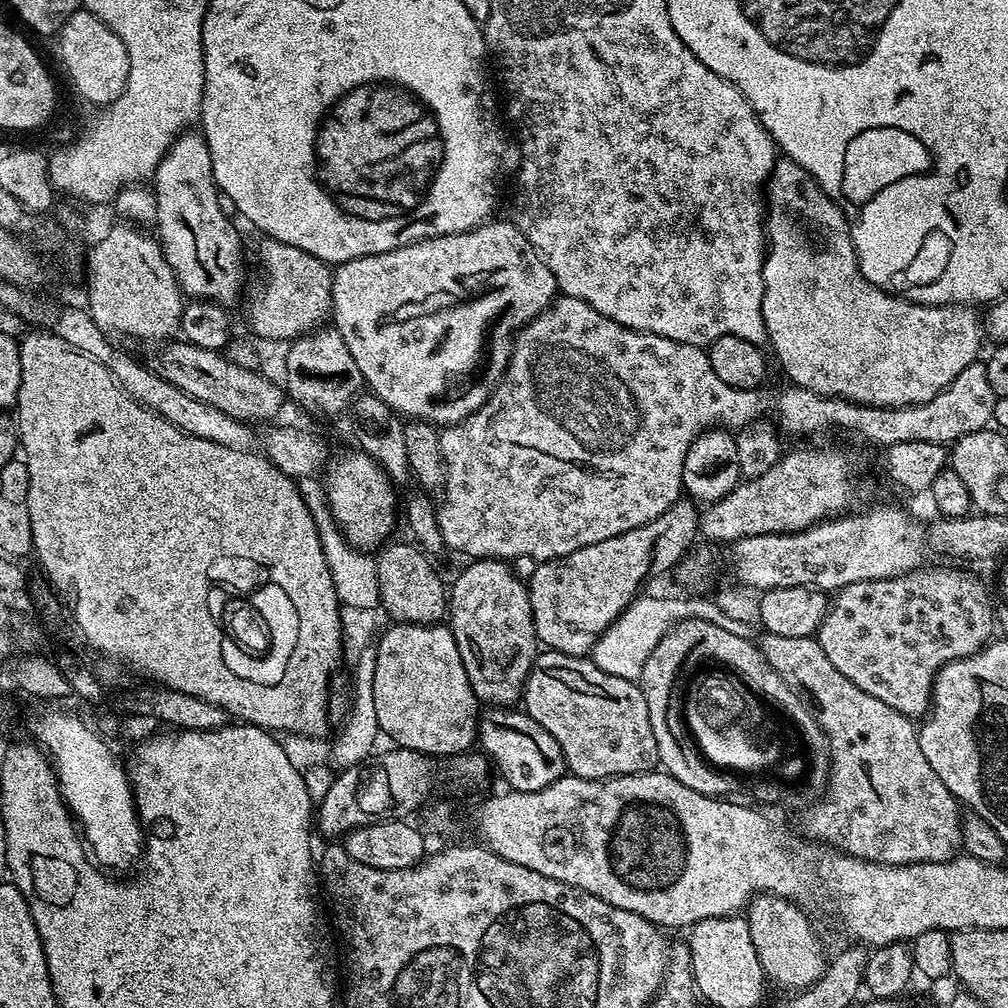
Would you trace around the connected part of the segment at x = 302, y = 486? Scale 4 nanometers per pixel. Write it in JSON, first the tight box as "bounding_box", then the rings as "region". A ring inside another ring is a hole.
{"bounding_box":[298,477,380,608],"region":[[[317,477],[301,479],[298,487],[311,512],[311,517],[314,518],[319,541],[322,542],[323,556],[326,558],[327,565],[330,566],[331,580],[334,582],[336,596],[341,605],[354,608],[378,608],[380,587],[378,586],[375,559],[371,555],[355,549],[341,534],[329,509],[323,483]]]}

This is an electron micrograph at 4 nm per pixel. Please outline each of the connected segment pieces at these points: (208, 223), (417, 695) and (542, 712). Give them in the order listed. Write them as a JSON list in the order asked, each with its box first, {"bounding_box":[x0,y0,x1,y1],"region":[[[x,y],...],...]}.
[{"bounding_box":[154,130,244,302],"region":[[[185,130],[176,137],[168,147],[163,162],[156,168],[155,180],[158,218],[154,228],[158,233],[166,262],[170,262],[170,270],[180,284],[181,293],[188,298],[213,302],[234,299],[236,291],[244,284],[244,248],[240,245],[240,236],[234,226],[236,224],[222,214],[221,207],[218,206],[219,191],[216,181],[212,178],[210,150],[199,131]]]},{"bounding_box":[374,623,478,758],"region":[[[395,623],[390,627],[377,641],[377,658],[376,658],[376,670],[374,670],[374,705],[376,709],[376,716],[378,718],[378,724],[380,726],[381,733],[392,738],[392,742],[397,747],[406,749],[412,749],[415,752],[420,752],[424,755],[430,755],[434,758],[447,758],[451,755],[455,755],[459,751],[467,751],[477,739],[478,736],[478,720],[476,707],[478,707],[478,701],[473,694],[473,688],[470,686],[469,679],[466,677],[465,666],[462,664],[461,654],[458,652],[457,643],[454,642],[451,629],[444,624],[402,624]]]},{"bounding_box":[522,650,659,781],"region":[[[551,650],[541,651],[532,663],[528,681],[524,683],[522,708],[556,739],[558,746],[562,746],[567,771],[573,776],[605,781],[614,776],[650,772],[659,765],[658,742],[654,742],[654,730],[650,730],[650,714],[639,683],[606,674],[606,670],[592,663],[591,659]]]}]

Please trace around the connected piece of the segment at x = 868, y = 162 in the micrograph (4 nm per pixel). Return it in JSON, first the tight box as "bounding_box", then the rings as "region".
{"bounding_box":[840,128,922,202],"region":[[[868,128],[862,134],[856,134],[852,139],[852,145],[848,147],[848,156],[840,157],[840,172],[845,177],[856,179],[857,188],[855,194],[849,195],[846,202],[860,202],[862,198],[872,198],[873,194],[884,192],[887,188],[896,188],[896,180],[908,178],[910,172],[915,176],[921,175],[922,145],[918,140],[894,132],[894,130],[880,130],[880,128]]]}

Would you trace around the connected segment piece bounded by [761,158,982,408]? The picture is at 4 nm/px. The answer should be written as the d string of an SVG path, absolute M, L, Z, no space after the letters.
M787 158L777 159L766 185L766 255L761 268L764 287L762 318L768 335L767 347L772 347L781 370L792 379L789 381L795 387L817 392L820 396L850 400L853 404L869 404L875 408L905 408L911 404L930 402L930 398L946 390L946 386L950 386L950 382L954 382L954 378L958 378L958 374L962 374L966 366L977 363L979 356L976 355L980 352L980 340L982 341L981 321L972 313L975 311L971 307L962 304L916 304L913 300L894 296L891 292L885 292L883 288L871 284L860 273L860 258L852 246L850 222L845 209L840 209L835 203L839 204L802 166Z

